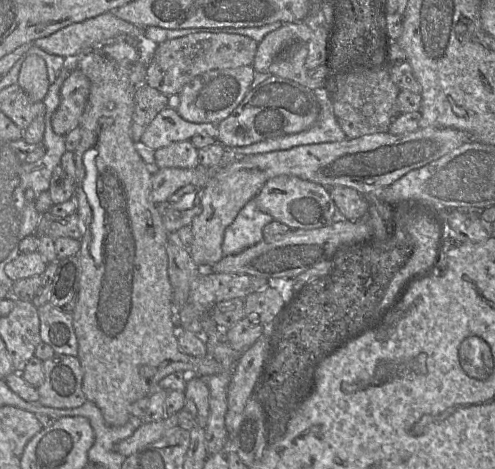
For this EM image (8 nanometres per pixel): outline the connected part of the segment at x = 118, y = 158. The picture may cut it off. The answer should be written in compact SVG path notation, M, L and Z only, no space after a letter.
M117 39L108 43L91 48L76 59L68 59L68 66L81 70L90 81L90 93L84 111L79 119L78 128L81 130L81 138L78 146L73 152L76 177L75 177L75 195L73 199L77 204L76 214L81 217L80 205L78 200L78 184L86 194L88 204L92 211L92 219L80 239L81 247L78 258L81 264L81 277L79 284L79 296L76 306L72 312L73 326L78 341L78 356L83 371L82 389L86 400L94 403L101 411L105 422L110 426L123 426L130 419L131 405L149 395L159 388L159 382L169 374L183 372L189 376L208 376L216 375L221 372L220 364L212 357L196 357L183 353L178 345L177 331L178 324L176 312L173 303L173 289L168 277L168 255L166 245L168 241L168 232L165 230L161 215L157 205L151 200L152 190L152 168L149 167L137 152L137 144L131 137L131 126L135 105L135 93L139 86L145 84L146 68L151 59L151 51L142 39Z

